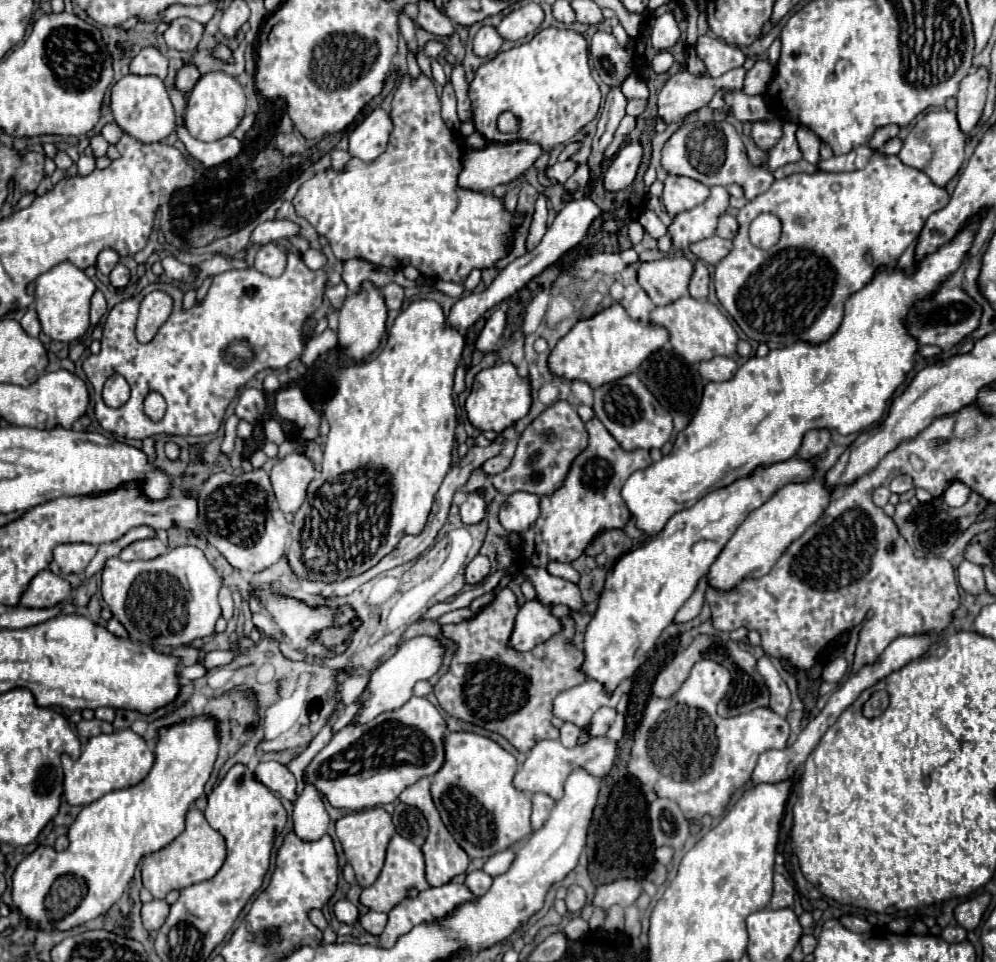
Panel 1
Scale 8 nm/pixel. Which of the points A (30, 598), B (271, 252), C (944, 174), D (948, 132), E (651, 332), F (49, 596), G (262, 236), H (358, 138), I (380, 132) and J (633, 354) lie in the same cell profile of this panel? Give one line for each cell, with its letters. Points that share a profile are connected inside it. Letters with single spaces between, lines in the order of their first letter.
A F
B
C D
E J
G
H I

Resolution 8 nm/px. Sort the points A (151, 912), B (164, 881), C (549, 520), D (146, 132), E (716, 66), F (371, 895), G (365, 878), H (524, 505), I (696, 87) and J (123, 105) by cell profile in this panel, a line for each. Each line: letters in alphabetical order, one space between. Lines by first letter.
A
B
C
D J
E
F
G
H
I

